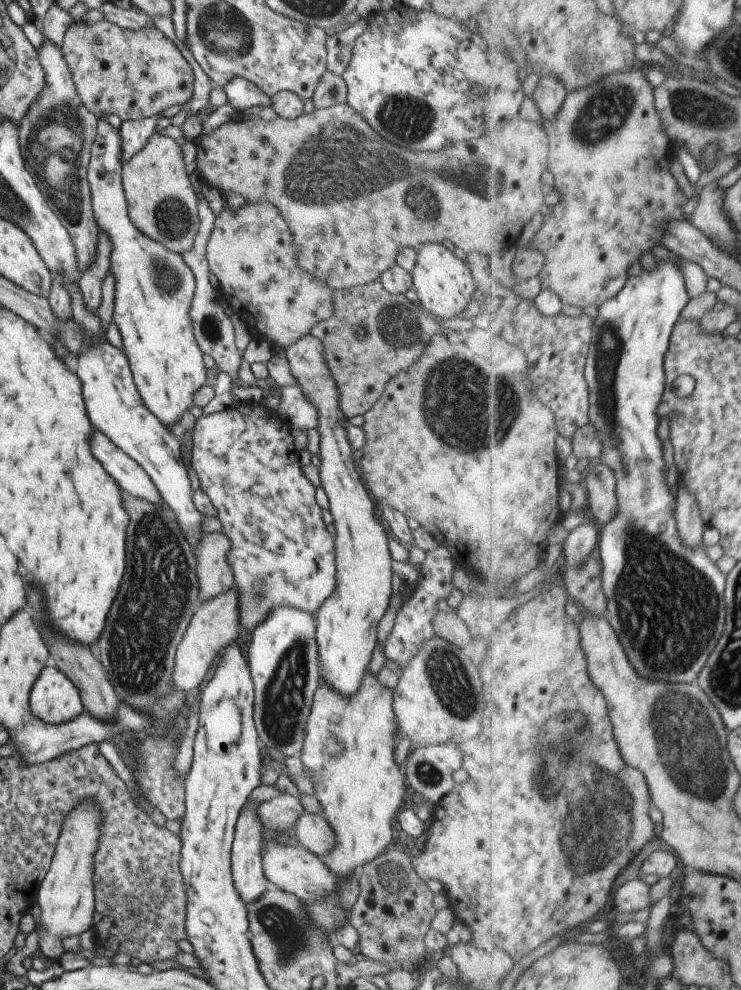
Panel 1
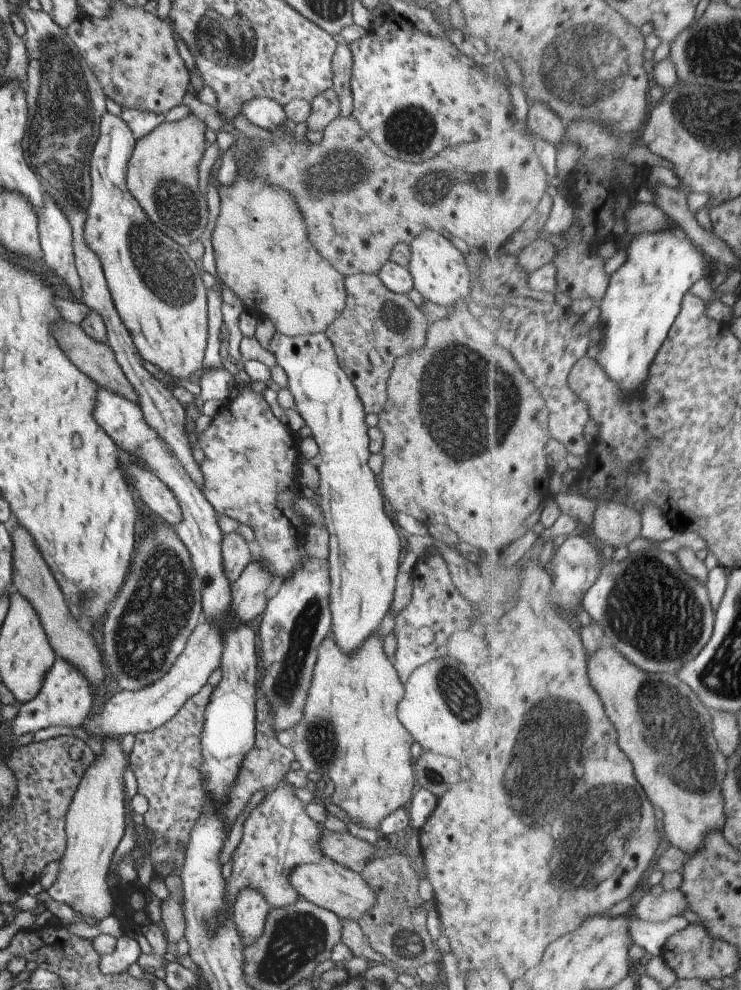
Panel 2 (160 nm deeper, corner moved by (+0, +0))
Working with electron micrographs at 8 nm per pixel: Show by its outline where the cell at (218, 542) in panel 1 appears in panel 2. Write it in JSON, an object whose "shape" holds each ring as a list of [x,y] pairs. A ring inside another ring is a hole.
{"shape":[[[223,534],[221,541],[222,563],[227,580],[233,582],[252,558],[249,547],[241,534]]]}

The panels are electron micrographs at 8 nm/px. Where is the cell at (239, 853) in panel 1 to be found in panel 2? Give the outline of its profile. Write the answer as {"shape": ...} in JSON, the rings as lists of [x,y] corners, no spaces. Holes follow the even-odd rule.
{"shape":[[[242,889],[235,897],[231,918],[242,946],[255,942],[264,929],[265,915],[271,908],[256,890]]]}

